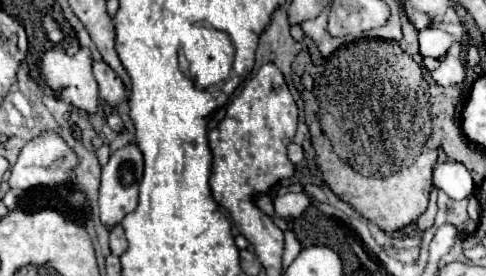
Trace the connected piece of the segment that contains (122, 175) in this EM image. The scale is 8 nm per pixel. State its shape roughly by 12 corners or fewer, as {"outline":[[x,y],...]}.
{"outline":[[137,144],[101,170],[101,222],[113,228],[137,208],[143,154]]}

